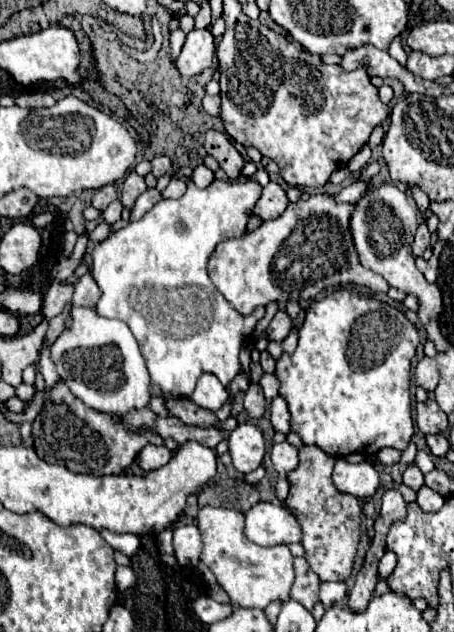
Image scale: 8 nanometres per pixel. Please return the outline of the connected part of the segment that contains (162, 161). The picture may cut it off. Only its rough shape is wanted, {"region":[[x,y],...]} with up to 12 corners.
{"region":[[167,156],[151,160],[155,178],[173,172]]}

